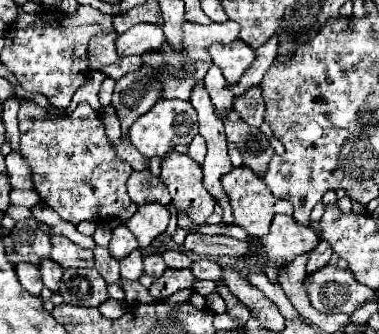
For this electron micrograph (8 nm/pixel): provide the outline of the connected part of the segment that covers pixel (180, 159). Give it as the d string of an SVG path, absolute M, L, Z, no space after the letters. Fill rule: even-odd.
M175 150L167 152L161 164L161 180L169 188L171 204L177 214L185 214L193 224L205 224L213 214L215 200L205 190L201 166L195 164L187 154Z

